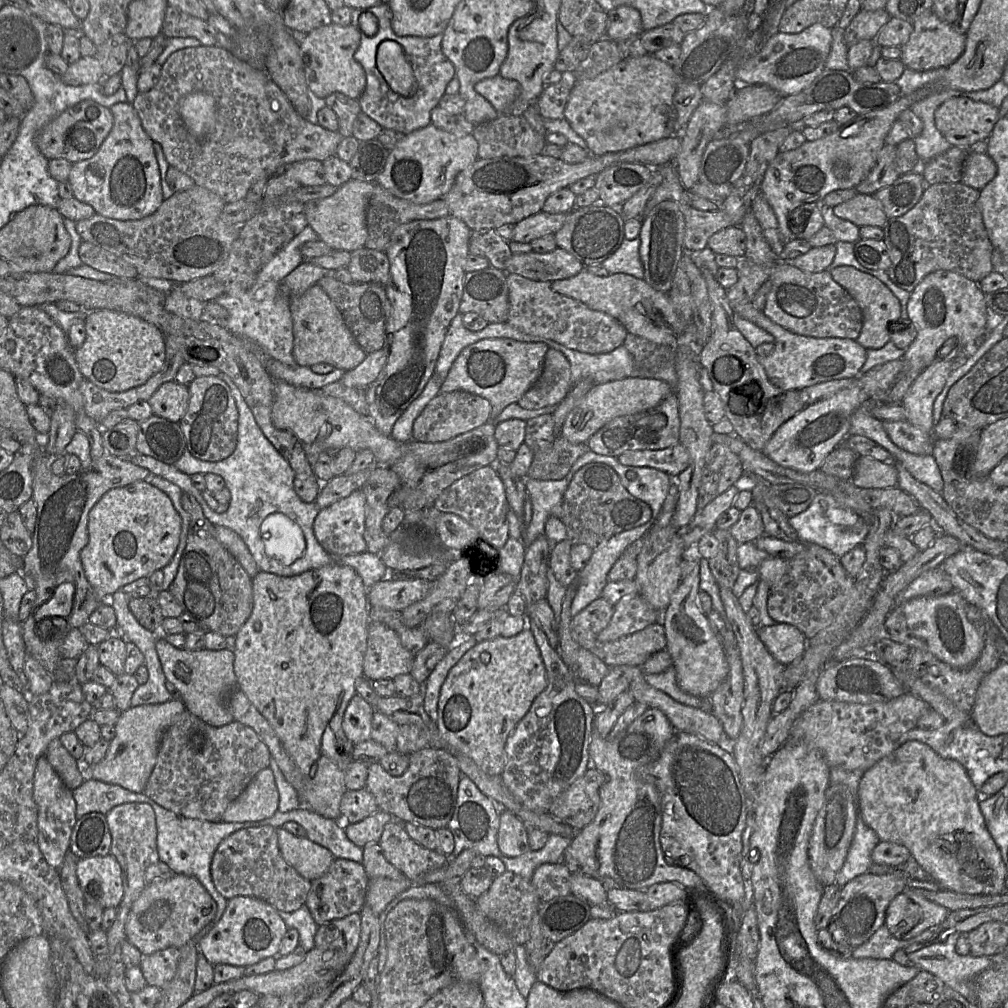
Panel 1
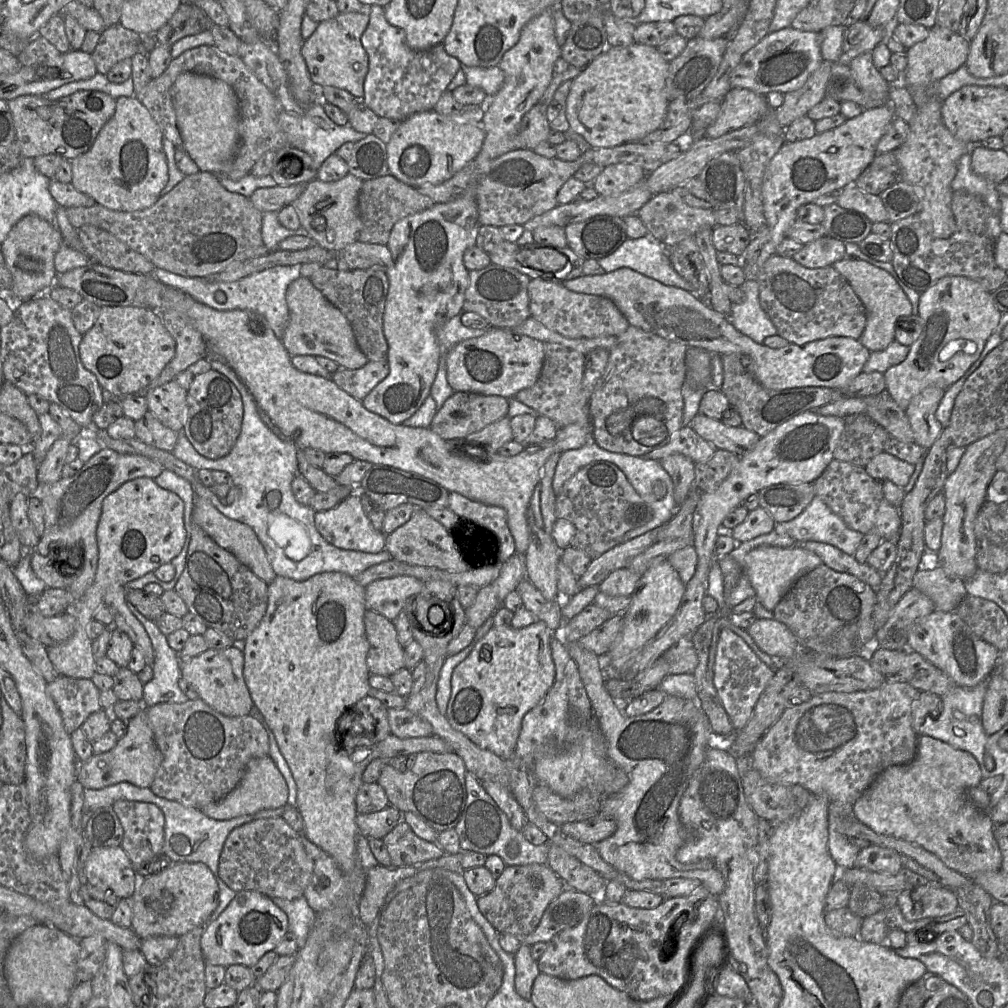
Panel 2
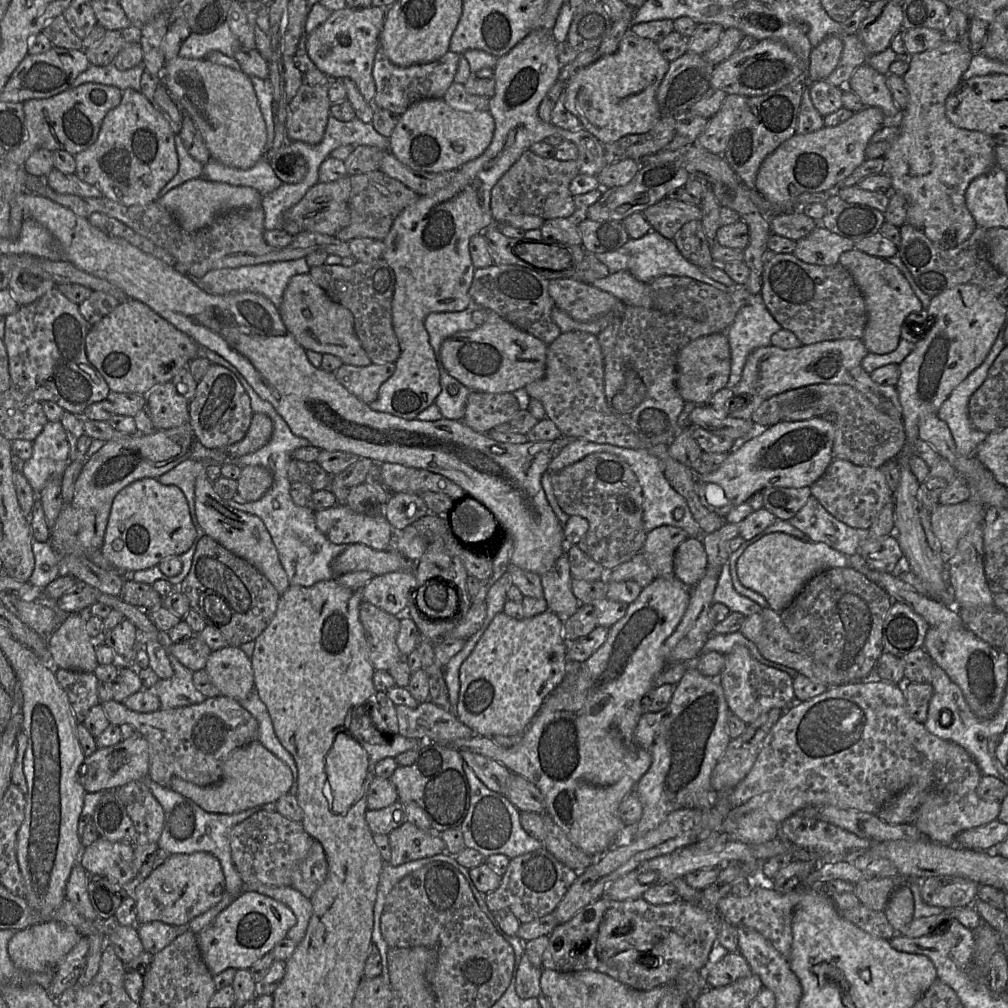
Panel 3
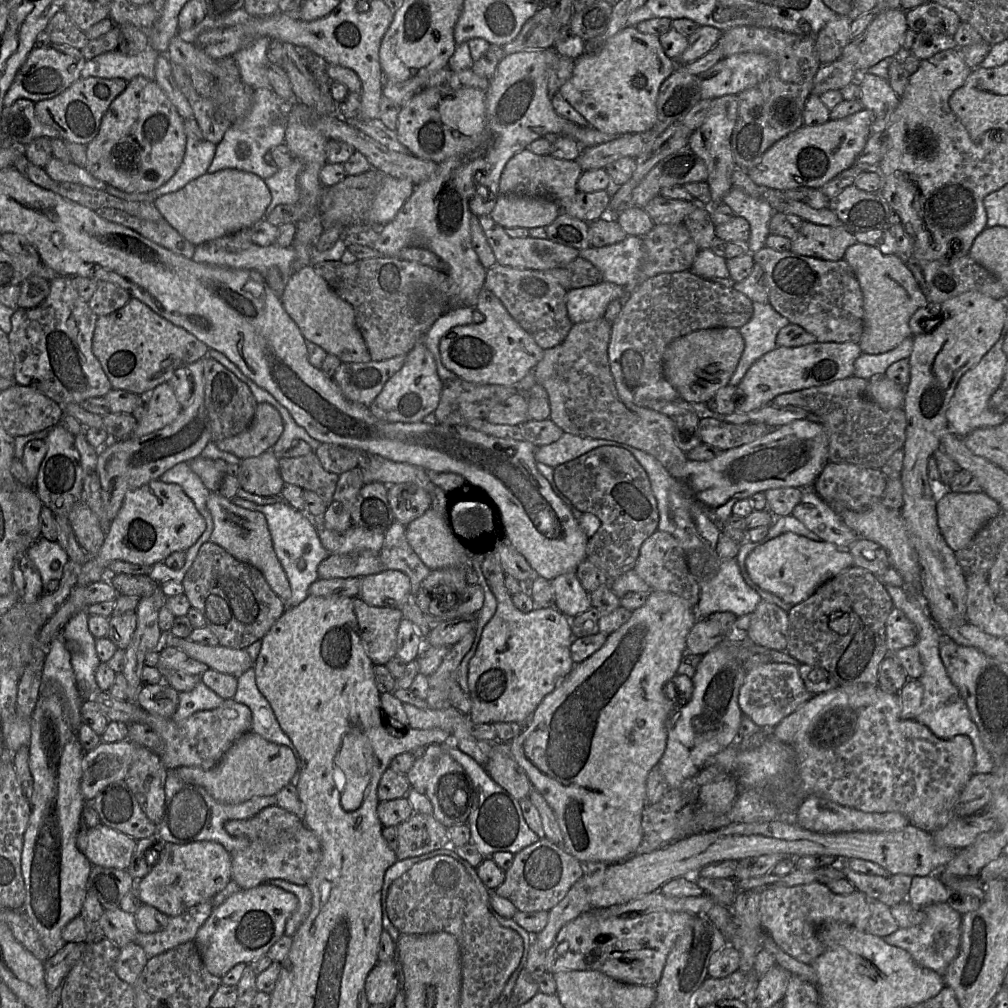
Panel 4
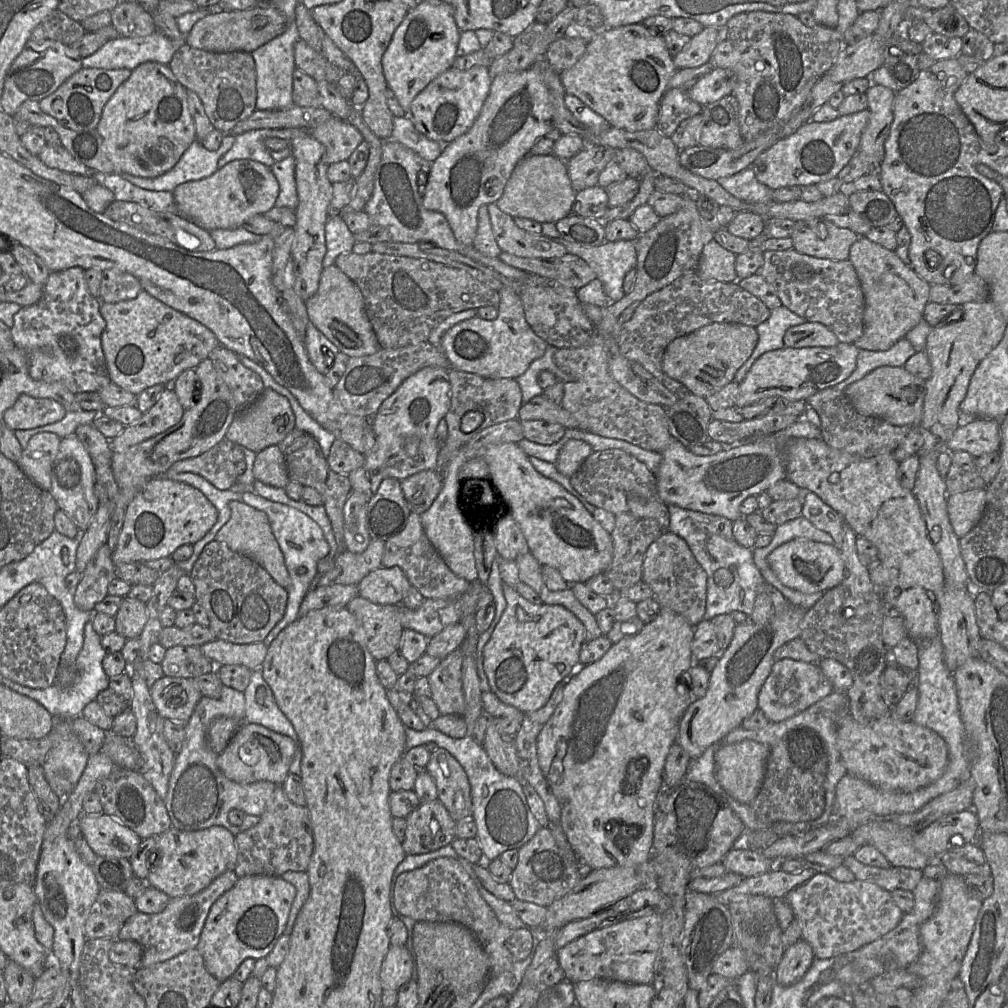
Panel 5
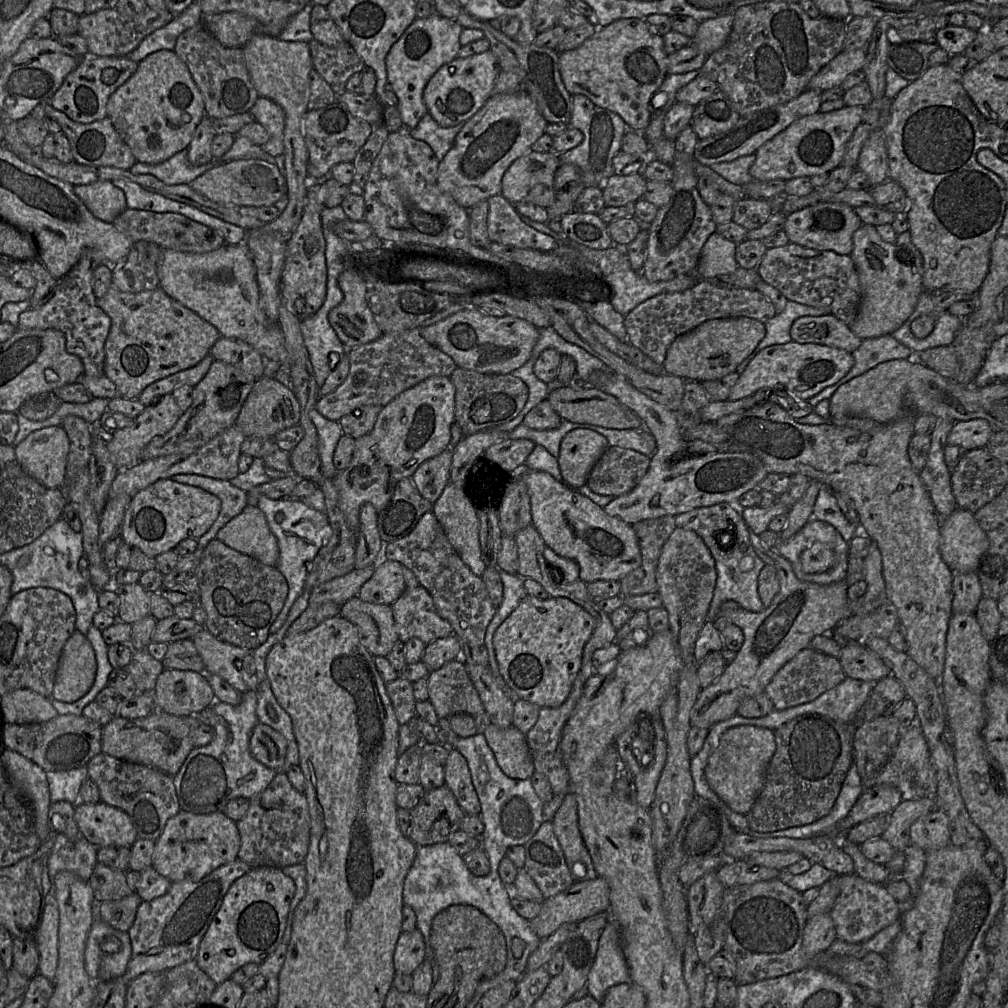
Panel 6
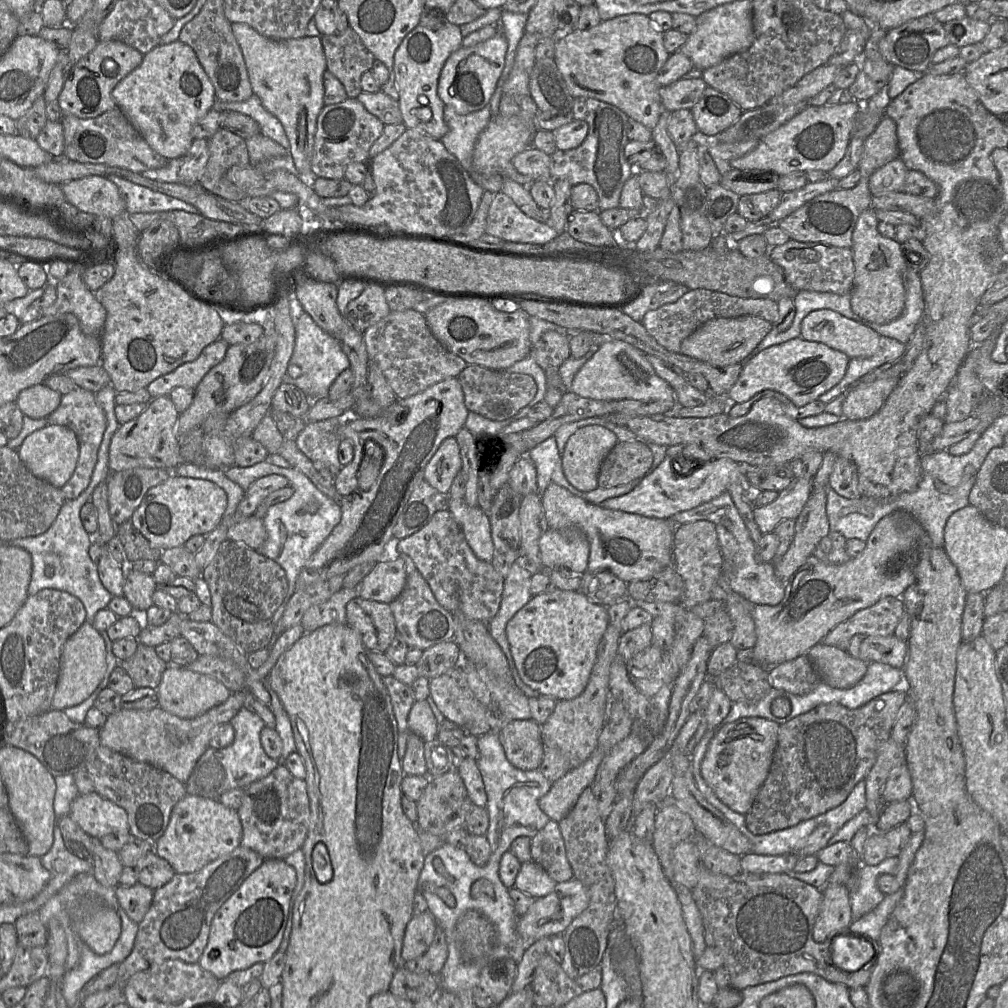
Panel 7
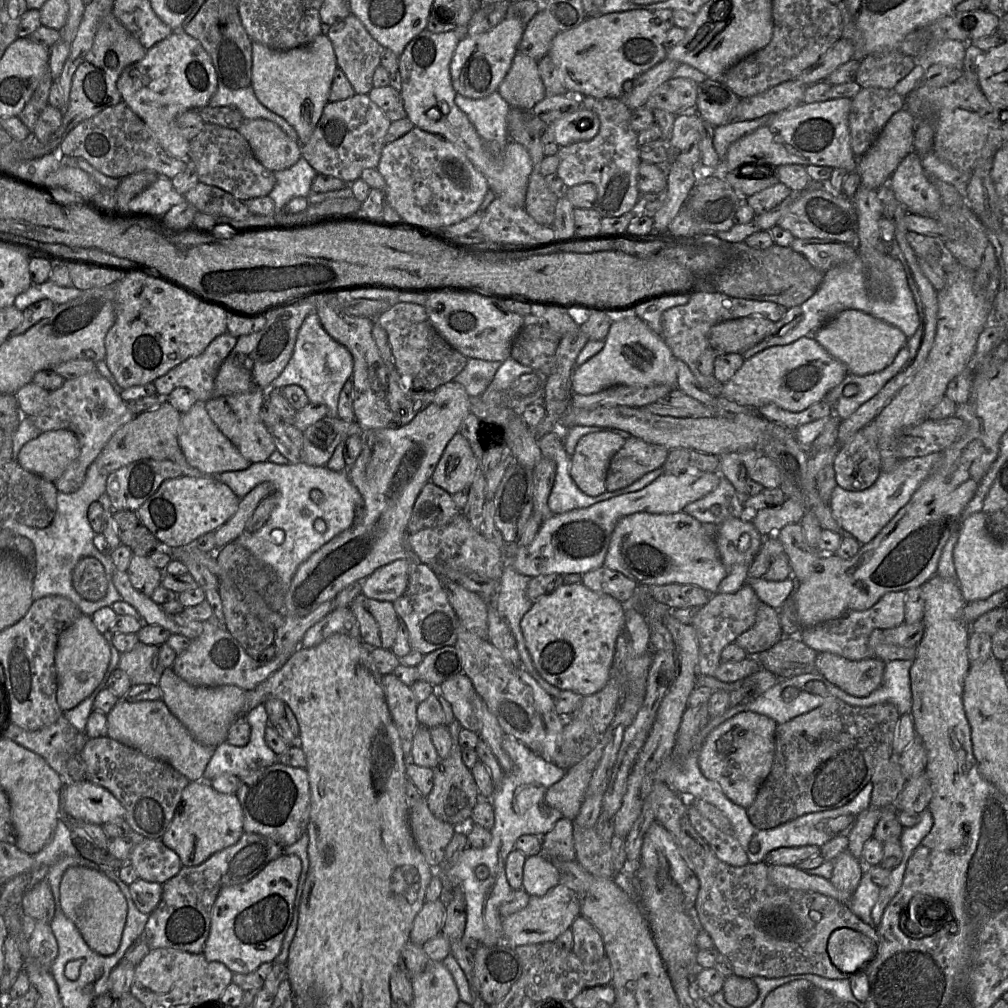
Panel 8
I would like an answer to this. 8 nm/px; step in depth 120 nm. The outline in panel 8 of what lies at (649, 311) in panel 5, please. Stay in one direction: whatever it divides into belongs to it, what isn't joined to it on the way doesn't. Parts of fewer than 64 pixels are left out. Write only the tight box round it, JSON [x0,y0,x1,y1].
[661,291,787,397]

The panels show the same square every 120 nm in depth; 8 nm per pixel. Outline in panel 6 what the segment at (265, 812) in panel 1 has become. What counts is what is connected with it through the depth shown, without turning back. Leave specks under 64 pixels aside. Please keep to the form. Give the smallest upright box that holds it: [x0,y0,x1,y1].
[249,723,287,770]

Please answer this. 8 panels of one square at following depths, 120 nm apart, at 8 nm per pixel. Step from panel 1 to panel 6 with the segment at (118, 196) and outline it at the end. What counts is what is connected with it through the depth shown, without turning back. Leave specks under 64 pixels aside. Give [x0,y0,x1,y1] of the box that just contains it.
[107,50,206,162]

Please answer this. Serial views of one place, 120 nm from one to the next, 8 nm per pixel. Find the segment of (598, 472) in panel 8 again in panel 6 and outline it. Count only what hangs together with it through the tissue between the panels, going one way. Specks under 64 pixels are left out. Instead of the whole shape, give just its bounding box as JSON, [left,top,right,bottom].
[557,428,608,489]

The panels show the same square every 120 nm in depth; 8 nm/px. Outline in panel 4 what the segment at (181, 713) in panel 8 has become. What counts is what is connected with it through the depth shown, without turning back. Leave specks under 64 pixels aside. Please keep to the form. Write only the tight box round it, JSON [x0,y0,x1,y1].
[136,680,179,718]

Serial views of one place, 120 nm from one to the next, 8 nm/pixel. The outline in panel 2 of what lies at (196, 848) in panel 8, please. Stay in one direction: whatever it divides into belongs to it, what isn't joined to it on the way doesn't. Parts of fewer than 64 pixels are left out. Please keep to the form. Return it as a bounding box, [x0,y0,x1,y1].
[131,862,219,939]

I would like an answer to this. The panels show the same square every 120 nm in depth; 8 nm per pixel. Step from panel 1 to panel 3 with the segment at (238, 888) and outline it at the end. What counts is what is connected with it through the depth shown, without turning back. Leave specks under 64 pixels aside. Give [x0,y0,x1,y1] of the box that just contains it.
[229,811,314,887]

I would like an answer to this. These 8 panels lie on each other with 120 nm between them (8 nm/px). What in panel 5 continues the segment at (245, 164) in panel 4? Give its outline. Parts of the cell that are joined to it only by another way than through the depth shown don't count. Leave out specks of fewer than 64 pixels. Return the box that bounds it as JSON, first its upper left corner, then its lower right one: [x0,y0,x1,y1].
[217,128,306,169]

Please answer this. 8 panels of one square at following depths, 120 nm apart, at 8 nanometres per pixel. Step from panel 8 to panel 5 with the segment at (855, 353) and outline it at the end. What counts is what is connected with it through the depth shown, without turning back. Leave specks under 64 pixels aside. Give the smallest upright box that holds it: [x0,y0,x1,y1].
[783,322,839,347]

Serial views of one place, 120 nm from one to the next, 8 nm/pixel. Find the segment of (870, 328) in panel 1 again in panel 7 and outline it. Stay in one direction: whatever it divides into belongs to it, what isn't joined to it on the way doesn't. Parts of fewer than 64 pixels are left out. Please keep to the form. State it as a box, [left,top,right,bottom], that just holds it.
[851,208,909,324]

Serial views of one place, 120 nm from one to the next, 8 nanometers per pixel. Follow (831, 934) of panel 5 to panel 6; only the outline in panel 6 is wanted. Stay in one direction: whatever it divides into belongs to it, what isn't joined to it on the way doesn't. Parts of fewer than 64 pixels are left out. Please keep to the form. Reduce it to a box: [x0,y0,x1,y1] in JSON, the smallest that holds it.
[829,874,899,944]

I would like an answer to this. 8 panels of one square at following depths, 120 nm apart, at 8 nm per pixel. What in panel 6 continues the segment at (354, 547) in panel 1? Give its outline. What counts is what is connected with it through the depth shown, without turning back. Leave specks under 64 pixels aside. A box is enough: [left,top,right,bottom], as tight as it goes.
[309,564,376,606]

